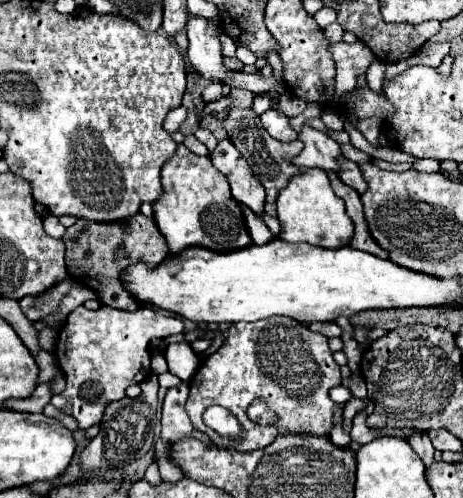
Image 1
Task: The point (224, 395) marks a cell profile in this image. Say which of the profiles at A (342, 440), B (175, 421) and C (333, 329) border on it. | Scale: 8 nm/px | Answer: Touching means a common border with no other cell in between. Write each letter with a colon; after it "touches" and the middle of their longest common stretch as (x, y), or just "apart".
A: touches (333, 428)
B: touches (185, 408)
C: touches (317, 332)

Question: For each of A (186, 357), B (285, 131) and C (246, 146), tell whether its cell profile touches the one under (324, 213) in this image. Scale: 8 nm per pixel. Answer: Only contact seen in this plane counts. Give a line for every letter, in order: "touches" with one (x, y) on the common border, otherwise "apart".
A: apart
B: apart
C: touches (288, 183)

